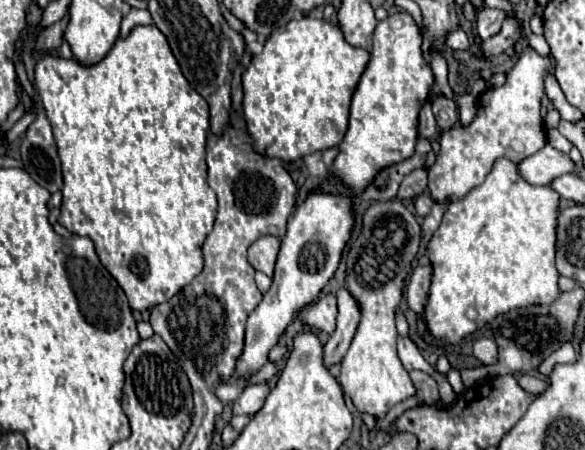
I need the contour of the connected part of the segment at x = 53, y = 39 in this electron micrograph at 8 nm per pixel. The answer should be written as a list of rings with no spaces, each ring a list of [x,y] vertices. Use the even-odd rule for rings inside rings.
[[[68,16],[56,24],[52,24],[50,28],[42,30],[38,40],[36,40],[36,48],[42,50],[42,52],[54,52],[62,40],[64,40],[64,28],[66,28],[66,22],[68,22]]]

